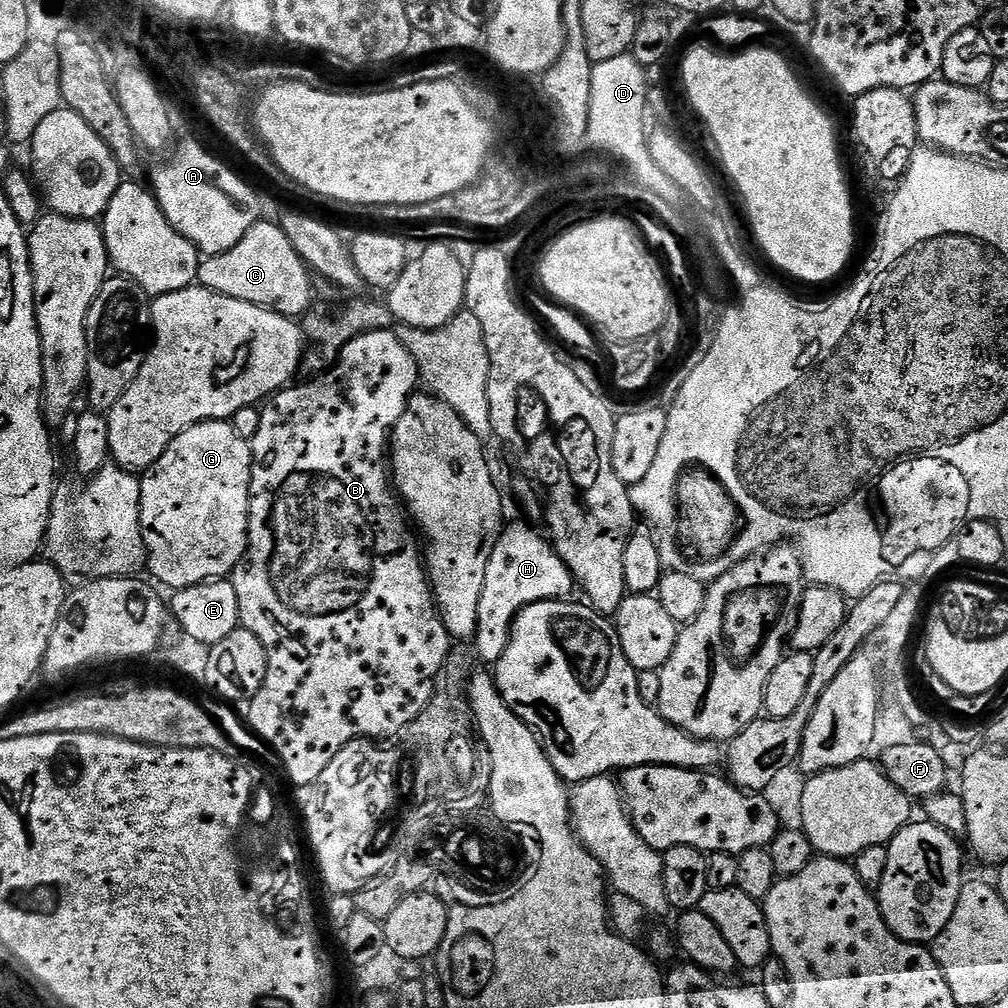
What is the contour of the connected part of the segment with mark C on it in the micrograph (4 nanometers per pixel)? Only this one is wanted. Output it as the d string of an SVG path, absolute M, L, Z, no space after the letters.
M267 222L250 226L250 230L246 230L246 234L242 238L242 242L238 242L238 246L234 246L217 256L201 259L198 277L199 283L203 287L214 290L218 294L238 298L242 302L260 304L263 308L270 308L273 312L281 312L283 316L293 318L303 317L314 303L311 279L313 280L313 277L310 275L308 265L300 257L298 250L294 250L294 246L290 242L290 238L284 233L283 227L279 223L267 224Z

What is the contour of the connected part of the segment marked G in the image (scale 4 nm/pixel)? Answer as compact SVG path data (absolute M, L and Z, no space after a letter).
M204 420L201 424L195 424L180 432L174 442L154 462L154 466L143 473L140 480L140 529L144 545L148 551L147 571L152 571L151 579L157 585L165 584L168 590L189 588L195 584L205 584L208 580L219 580L231 577L232 572L238 566L238 562L244 557L244 551L248 548L248 499L250 498L250 482L252 481L252 446L234 430L234 426L227 420Z

